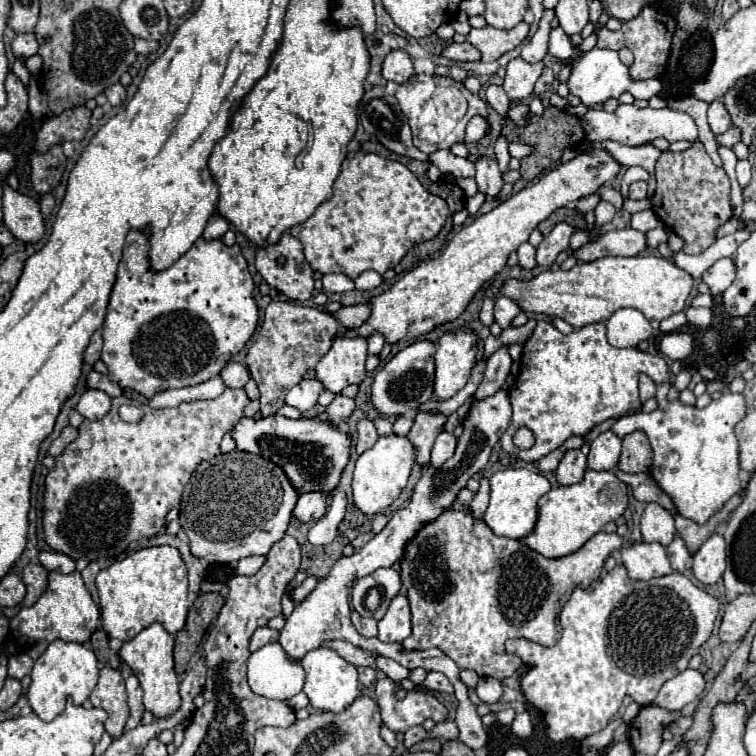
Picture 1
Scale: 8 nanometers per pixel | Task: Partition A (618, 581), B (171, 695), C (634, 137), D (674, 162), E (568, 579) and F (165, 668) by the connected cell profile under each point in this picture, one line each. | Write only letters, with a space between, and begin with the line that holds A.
A
B F
C
D
E

